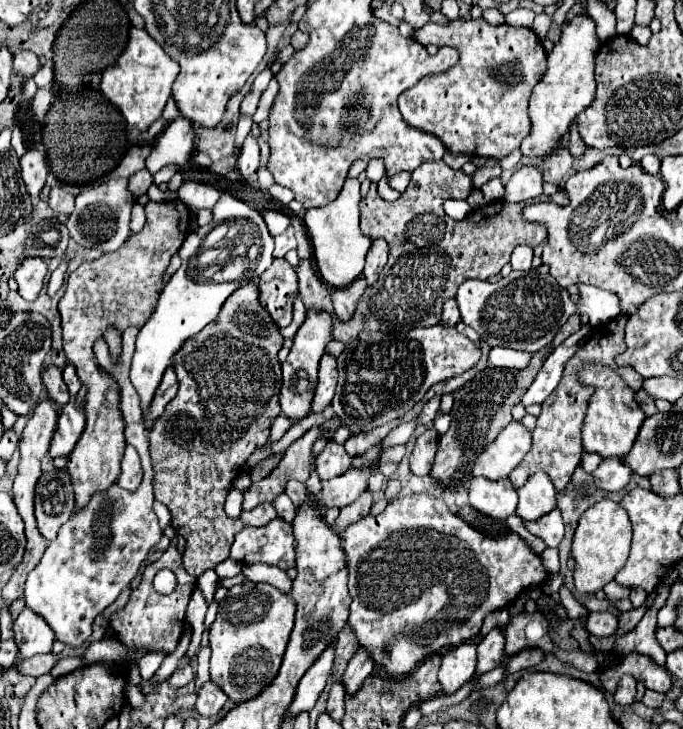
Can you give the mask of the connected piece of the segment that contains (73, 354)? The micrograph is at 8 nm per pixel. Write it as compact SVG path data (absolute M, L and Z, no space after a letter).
M149 201L145 205L145 213L147 213L147 223L145 223L143 231L129 235L129 239L125 241L125 245L121 245L121 249L99 257L95 263L93 261L83 263L77 271L73 271L67 279L67 291L65 291L63 299L59 301L61 327L63 327L63 349L65 349L67 361L75 365L81 383L87 387L87 395L85 395L85 403L83 403L85 417L87 417L85 429L83 429L81 439L77 441L73 453L69 453L69 457L67 457L67 471L71 475L73 489L75 489L75 509L85 507L89 497L95 491L107 489L109 485L115 483L115 479L119 475L121 453L125 449L125 421L123 421L121 409L119 409L121 387L113 375L109 375L105 369L97 367L93 345L97 339L103 339L103 333L109 327L115 327L119 333L123 333L127 327L141 329L141 325L145 325L145 321L151 317L153 309L157 307L155 303L157 303L159 291L163 287L163 275L169 265L169 259L179 251L179 247L183 245L183 241L189 233L189 209L183 203L181 203L181 211L179 211L179 203Z

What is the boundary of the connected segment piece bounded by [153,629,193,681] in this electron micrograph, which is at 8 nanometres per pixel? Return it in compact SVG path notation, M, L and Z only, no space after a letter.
M185 629L185 633L183 633L183 637L181 637L181 641L179 641L179 647L175 649L175 653L171 653L171 655L167 655L165 657L165 661L161 663L161 667L157 669L157 673L153 675L153 679L155 681L165 681L175 669L177 669L177 663L179 663L179 659L185 655L185 651L187 651L187 645L189 645L189 639L191 639L191 629Z

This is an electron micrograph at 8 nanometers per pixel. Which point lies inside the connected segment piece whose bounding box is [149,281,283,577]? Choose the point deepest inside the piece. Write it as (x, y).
(229, 378)

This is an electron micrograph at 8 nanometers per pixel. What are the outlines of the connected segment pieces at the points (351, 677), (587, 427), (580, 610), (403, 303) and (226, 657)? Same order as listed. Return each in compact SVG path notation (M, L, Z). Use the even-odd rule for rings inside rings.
M359 649L353 655L353 659L349 661L349 667L345 669L345 673L341 677L341 681L345 683L347 695L355 693L371 673L373 673L373 659L371 659L369 651L367 649Z
M593 363L581 371L579 379L585 385L595 387L583 423L583 449L589 453L599 453L603 459L605 457L623 459L631 451L639 427L645 421L645 413L641 411L641 407L637 407L635 401L635 389L629 389L629 385L625 385L625 381L611 367L593 365Z
M562 585L559 590L561 603L567 610L569 619L577 619L589 614L589 611L582 606L569 591L570 590L564 585Z
M433 161L433 181L411 181L407 191L393 203L387 203L377 195L377 187L371 185L367 197L361 201L361 231L367 237L383 237L391 251L389 261L385 269L379 273L377 283L365 289L363 303L355 309L353 317L349 321L341 321L337 313L333 313L331 305L331 287L321 281L317 275L313 263L301 261L297 267L299 277L299 293L307 309L325 309L333 317L333 339L349 343L357 333L361 331L405 331L405 329L417 329L417 327L433 327L441 321L441 309L443 303L449 297L455 297L459 285L465 279L489 279L491 275L497 275L505 263L509 263L509 257L517 245L531 245L537 247L547 239L545 225L527 223L521 217L521 209L525 203L509 203L505 199L487 203L475 211L471 211L463 221L453 221L443 211L445 199L465 199L469 191L473 189L471 177L465 175L461 169L451 169L445 161Z
M245 581L229 589L209 629L211 681L235 703L255 699L277 677L293 629L295 601L269 583Z

